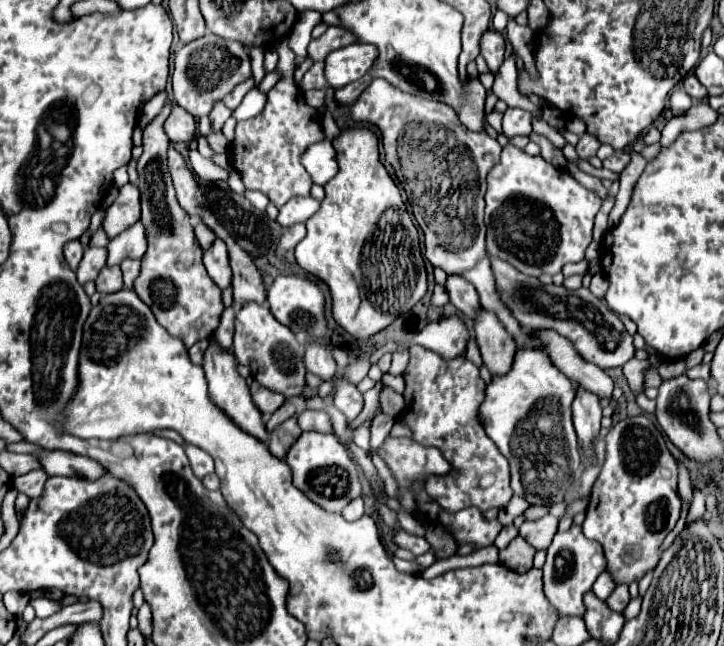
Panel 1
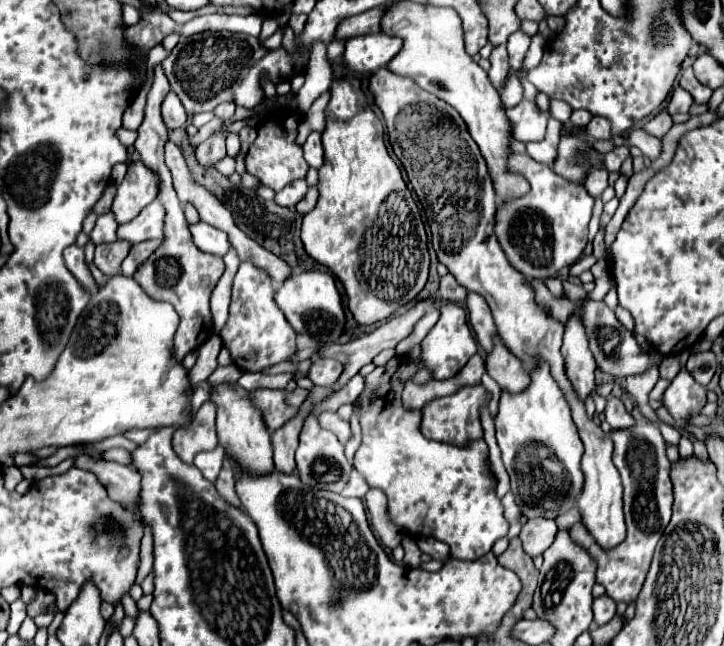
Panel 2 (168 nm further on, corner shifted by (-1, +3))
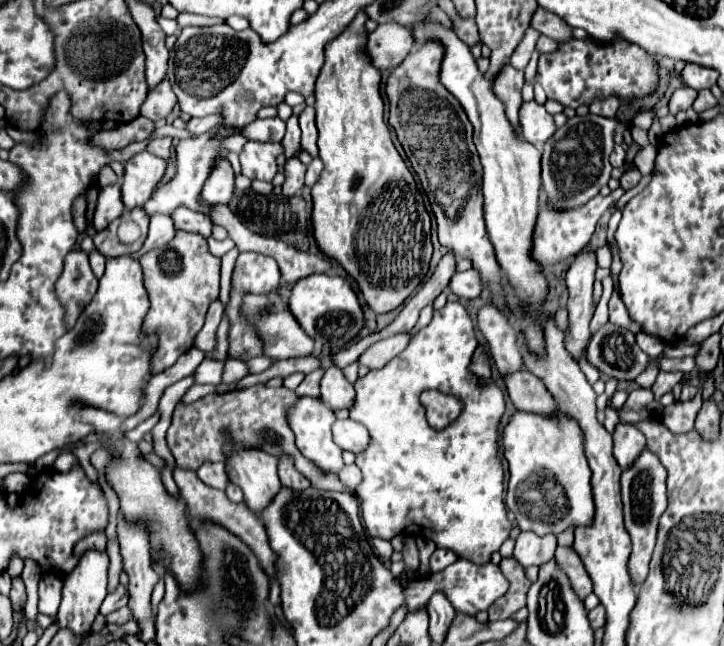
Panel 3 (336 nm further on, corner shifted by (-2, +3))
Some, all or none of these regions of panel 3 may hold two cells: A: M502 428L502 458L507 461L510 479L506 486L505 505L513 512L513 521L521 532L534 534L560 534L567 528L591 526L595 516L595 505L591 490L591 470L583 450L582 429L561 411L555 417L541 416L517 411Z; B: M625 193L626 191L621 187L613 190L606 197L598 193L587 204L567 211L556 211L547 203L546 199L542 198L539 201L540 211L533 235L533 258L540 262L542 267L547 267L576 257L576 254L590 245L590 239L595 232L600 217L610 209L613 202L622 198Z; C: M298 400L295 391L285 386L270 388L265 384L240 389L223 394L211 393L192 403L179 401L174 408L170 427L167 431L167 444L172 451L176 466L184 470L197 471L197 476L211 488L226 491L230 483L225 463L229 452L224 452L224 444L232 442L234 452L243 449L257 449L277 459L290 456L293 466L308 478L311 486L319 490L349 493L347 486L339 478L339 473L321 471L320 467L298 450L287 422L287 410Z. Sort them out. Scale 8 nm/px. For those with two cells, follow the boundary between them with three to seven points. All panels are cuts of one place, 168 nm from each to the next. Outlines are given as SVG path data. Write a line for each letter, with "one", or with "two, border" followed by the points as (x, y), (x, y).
A: one
B: one
C: two, border (224, 463), (221, 461), (204, 461), (197, 468), (197, 471)

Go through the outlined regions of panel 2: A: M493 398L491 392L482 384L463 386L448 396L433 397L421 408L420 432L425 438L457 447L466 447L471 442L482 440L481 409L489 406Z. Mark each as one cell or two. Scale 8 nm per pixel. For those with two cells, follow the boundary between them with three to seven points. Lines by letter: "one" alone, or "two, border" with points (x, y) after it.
A: one

